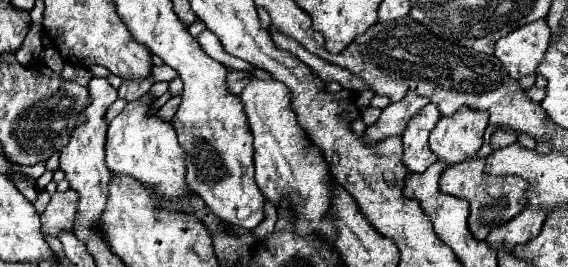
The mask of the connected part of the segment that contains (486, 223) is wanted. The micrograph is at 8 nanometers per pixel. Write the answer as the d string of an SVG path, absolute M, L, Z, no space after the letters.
M466 158L454 166L448 166L440 176L440 192L456 198L464 198L470 204L468 230L476 240L484 240L492 228L506 224L526 206L528 184L518 176L490 176L484 172L482 158Z

